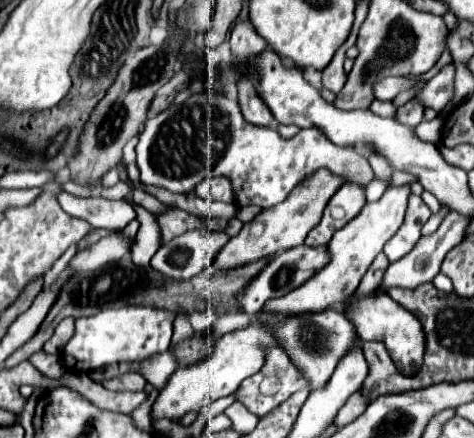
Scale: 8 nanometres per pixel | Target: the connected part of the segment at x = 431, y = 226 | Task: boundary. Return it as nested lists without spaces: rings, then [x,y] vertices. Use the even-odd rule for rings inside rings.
[[[441,207],[441,211],[437,213],[437,215],[433,215],[425,225],[423,225],[423,235],[431,235],[431,233],[435,233],[437,231],[437,227],[439,227],[439,223],[443,221],[443,217],[449,213],[449,209],[447,207]]]

